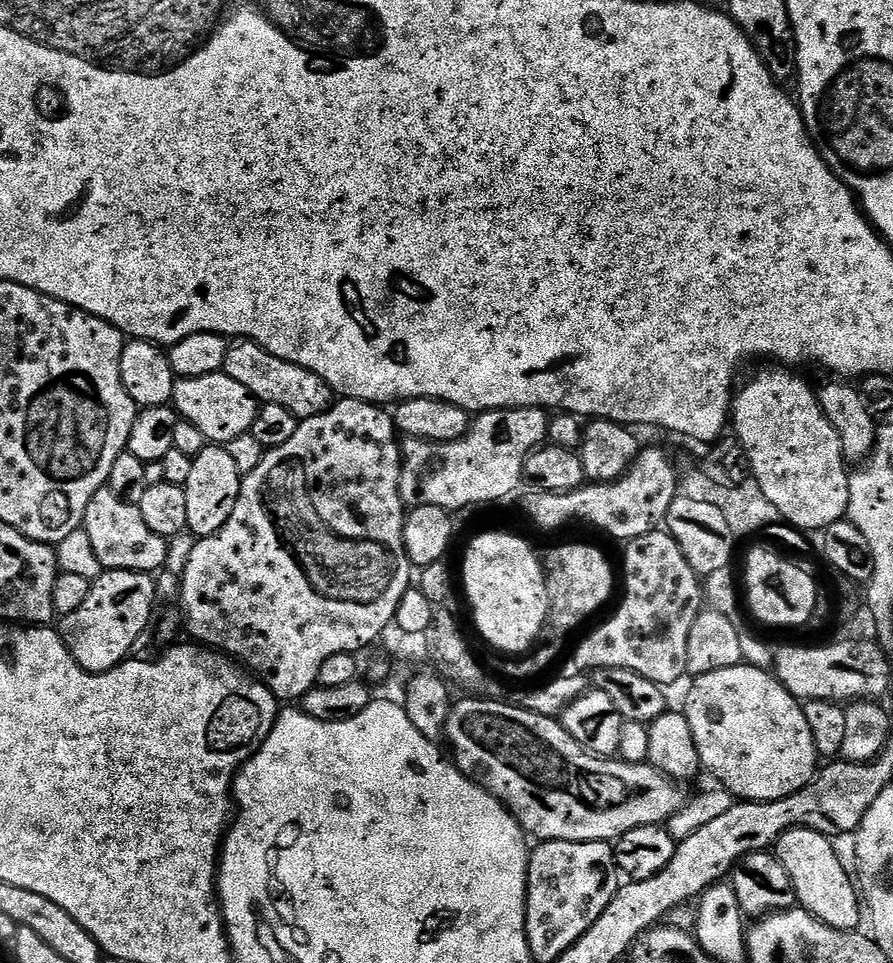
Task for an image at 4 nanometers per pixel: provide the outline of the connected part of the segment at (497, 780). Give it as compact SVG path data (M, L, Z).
M460 698L452 705L452 713L448 716L448 724L444 728L443 739L448 740L452 746L451 759L454 761L463 776L469 776L475 784L481 784L490 795L502 801L505 808L512 813L512 817L518 821L520 827L524 829L529 837L537 836L537 841L546 840L569 840L570 842L586 842L587 840L607 840L614 842L626 830L634 830L638 826L647 824L663 825L671 820L675 812L679 812L686 803L686 795L679 783L671 780L669 776L664 776L651 764L628 764L619 758L609 758L606 756L593 756L591 752L585 750L573 736L564 728L559 719L542 714L534 714L525 708L517 708L515 703L504 700L482 700L479 698Z

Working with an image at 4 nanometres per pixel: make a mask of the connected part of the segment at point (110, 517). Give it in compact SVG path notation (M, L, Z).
M106 486L94 494L82 527L86 534L90 534L90 543L94 545L94 554L98 554L101 569L117 568L127 572L156 574L168 560L169 541L146 526L137 505L122 502L122 498L115 496Z

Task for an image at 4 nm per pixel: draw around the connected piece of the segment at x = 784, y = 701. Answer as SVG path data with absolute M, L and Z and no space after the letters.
M742 662L726 670L714 670L714 674L702 674L691 683L692 689L682 711L690 722L690 734L694 734L694 746L698 746L701 765L720 779L719 787L729 796L754 804L774 802L798 794L798 790L816 777L818 753L801 701L790 695L771 671Z

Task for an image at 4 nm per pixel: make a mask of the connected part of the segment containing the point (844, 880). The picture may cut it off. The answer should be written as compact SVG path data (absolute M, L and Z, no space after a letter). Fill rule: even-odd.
M792 828L777 838L774 851L782 866L786 866L786 874L790 874L797 905L826 926L850 932L861 927L862 900L832 844L835 843L820 832L809 828Z

